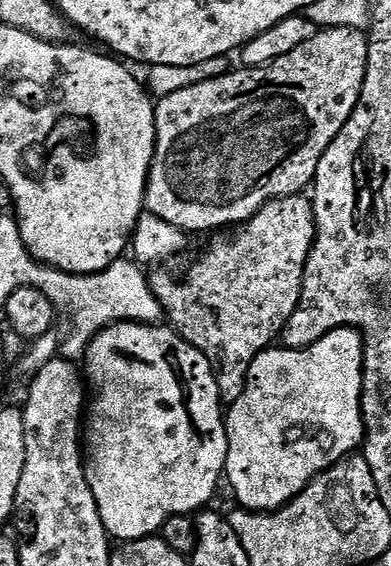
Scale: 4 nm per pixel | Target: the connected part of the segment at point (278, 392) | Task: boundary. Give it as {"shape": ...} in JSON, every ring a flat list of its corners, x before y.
{"shape":[[340,327,331,333,327,333,319,341,310,343,304,347,302,351,286,349,286,351,273,351,274,349,266,349,258,353,249,365,249,371,244,377,244,384,241,389,241,395,237,399,232,400,229,415,224,416,225,424,225,461,223,464,224,482,229,482,229,487,233,490,233,495,239,502,245,506,244,510,249,513,272,513,280,511,286,503,289,503,300,493,307,484,317,475,322,475,324,471,330,470,340,461,344,455,349,455,353,450,358,450,359,444,363,439,363,429,361,431,361,415,357,412,357,399,353,396,353,382,363,371,362,350,363,340,362,334,356,327]]}

